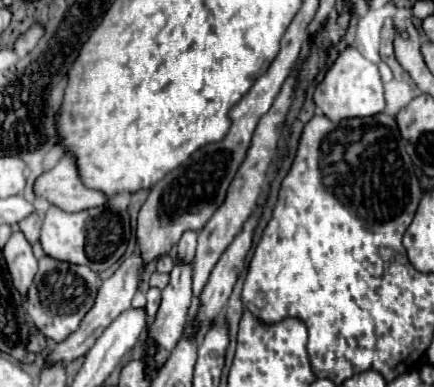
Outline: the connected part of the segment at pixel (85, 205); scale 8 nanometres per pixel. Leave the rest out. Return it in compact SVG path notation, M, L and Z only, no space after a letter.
M65 155L53 169L41 173L33 185L35 197L47 199L51 205L75 213L107 203L107 197L99 191L87 189L79 175L75 159Z

